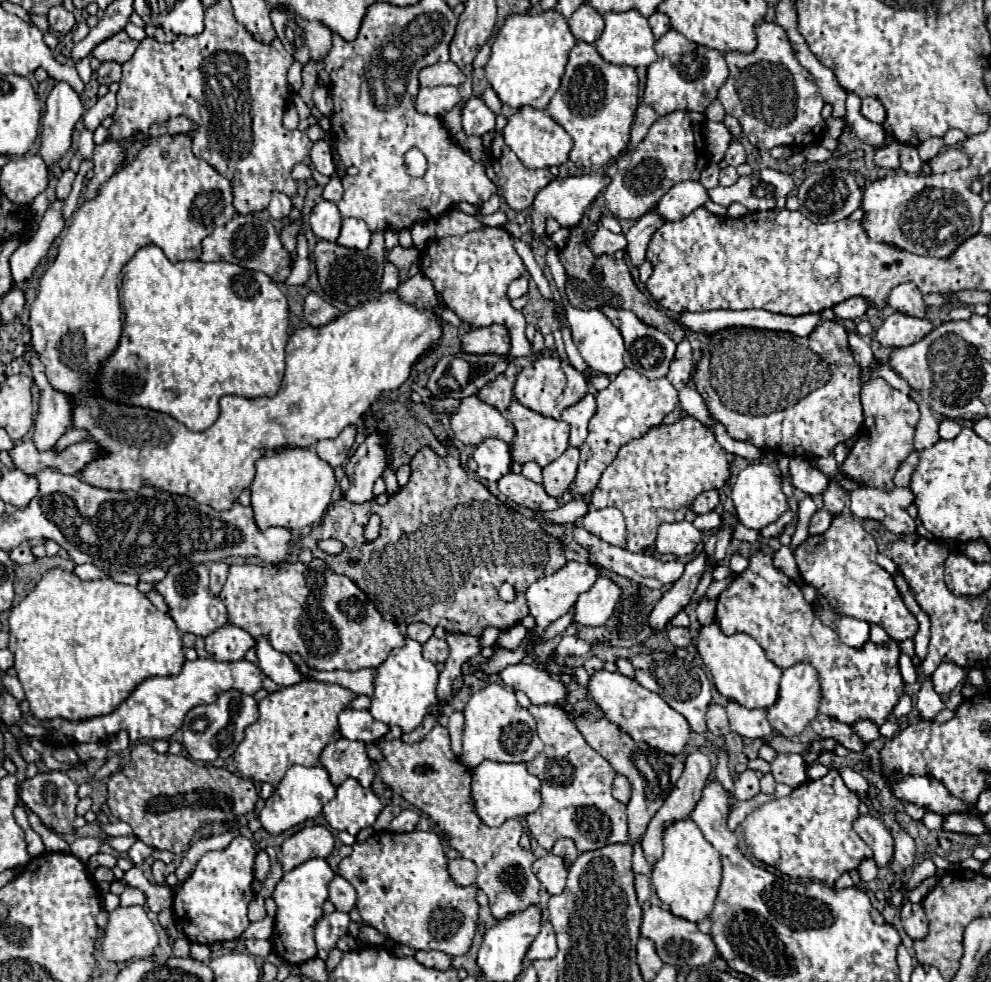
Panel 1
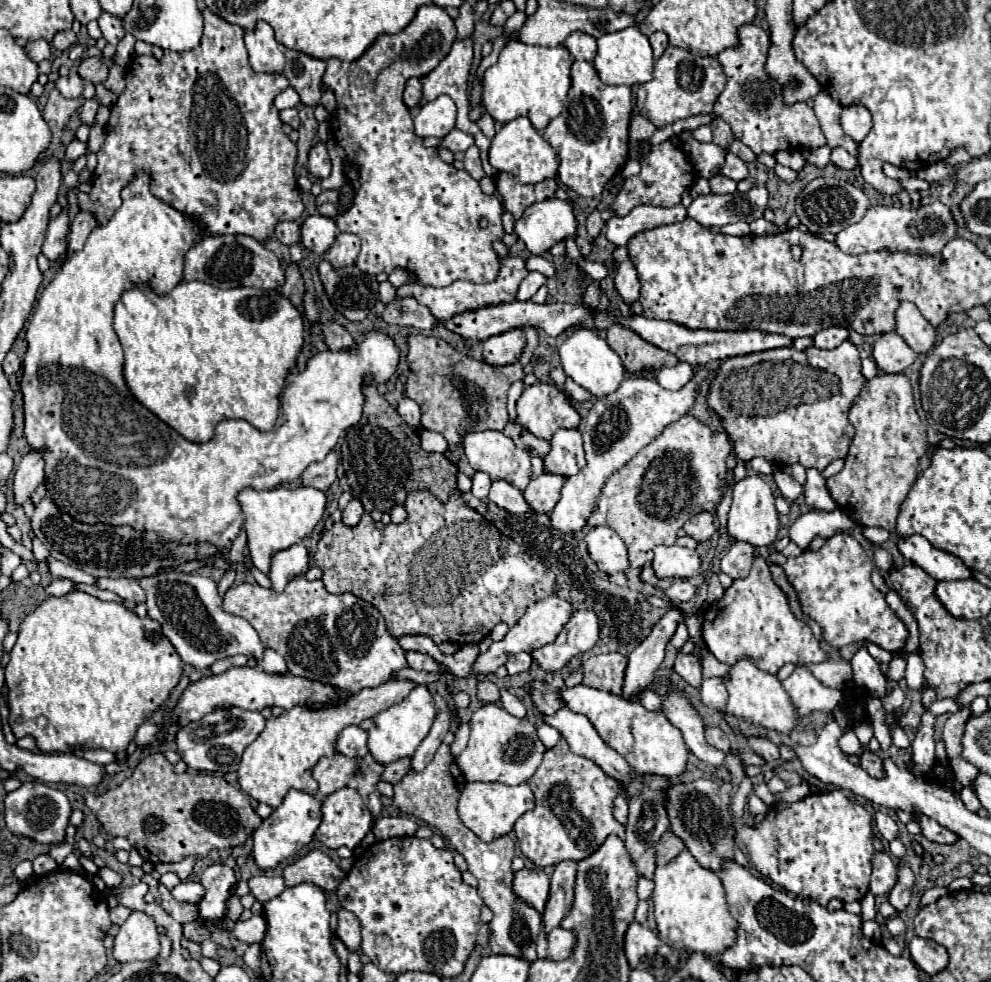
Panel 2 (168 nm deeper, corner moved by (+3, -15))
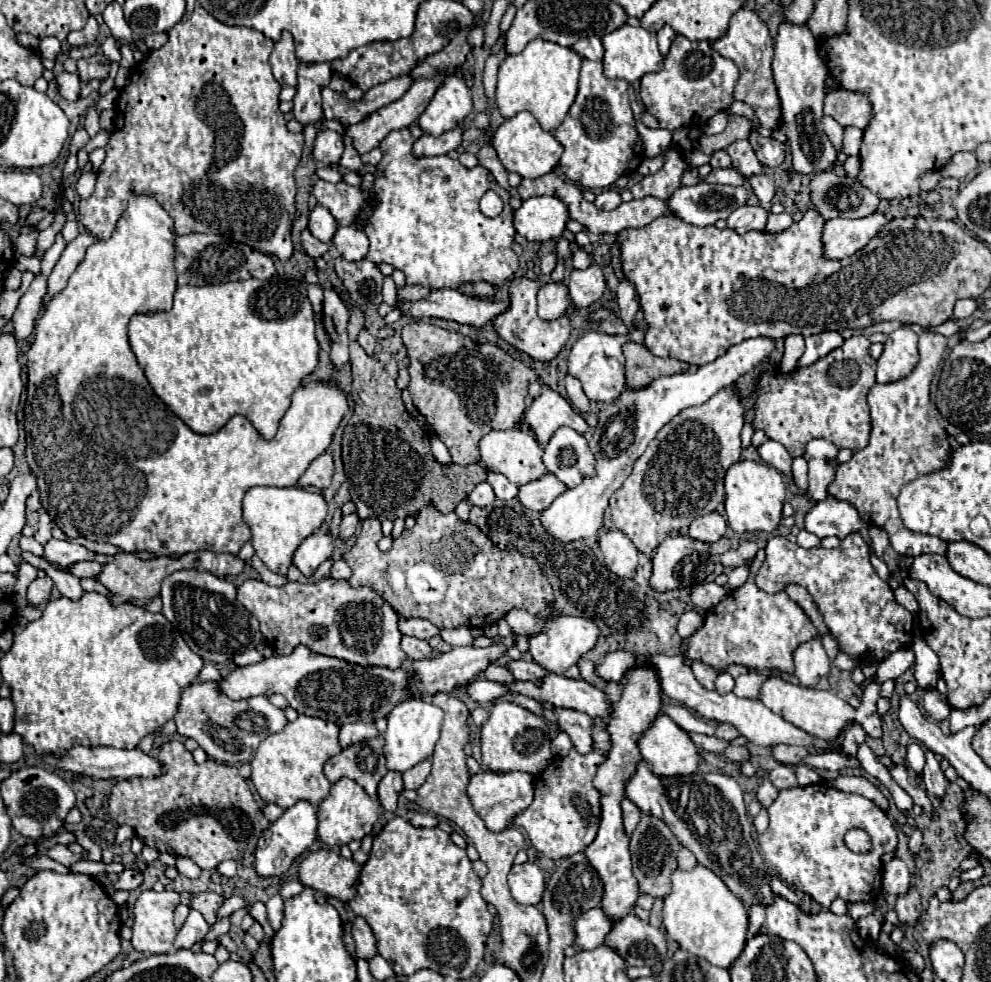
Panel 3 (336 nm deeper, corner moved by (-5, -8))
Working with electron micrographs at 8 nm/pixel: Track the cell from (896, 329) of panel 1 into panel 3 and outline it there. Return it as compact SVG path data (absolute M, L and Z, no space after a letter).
M897 328L889 334L885 350L877 360L877 382L889 384L907 376L919 362L917 352L919 336L909 328Z

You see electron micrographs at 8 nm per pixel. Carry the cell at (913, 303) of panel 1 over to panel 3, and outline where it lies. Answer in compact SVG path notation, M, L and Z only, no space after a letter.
M923 330L919 334L919 354L921 360L915 370L891 384L875 384L867 394L867 404L871 410L871 438L869 444L855 452L853 458L837 468L835 480L829 484L829 496L837 500L847 500L853 504L865 524L879 526L887 532L889 542L897 554L921 556L921 554L945 554L947 542L937 536L923 536L911 532L903 526L897 510L899 490L911 480L925 476L927 472L937 472L943 464L951 460L951 444L945 428L931 416L929 406L929 384L943 360L947 348L947 338Z

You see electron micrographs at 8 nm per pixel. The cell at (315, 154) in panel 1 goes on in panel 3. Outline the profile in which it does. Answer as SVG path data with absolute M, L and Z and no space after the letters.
M321 128L315 138L313 158L325 166L335 166L343 154L343 136L329 128Z

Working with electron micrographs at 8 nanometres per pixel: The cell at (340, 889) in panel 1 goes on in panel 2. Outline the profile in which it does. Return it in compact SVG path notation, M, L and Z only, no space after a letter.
M339 909L337 911L337 937L347 945L349 951L355 951L359 949L359 943L361 943L361 925L359 925L359 919L347 911L347 909Z

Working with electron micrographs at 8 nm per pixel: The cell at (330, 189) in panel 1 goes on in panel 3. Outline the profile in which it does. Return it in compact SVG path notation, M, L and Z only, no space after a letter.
M317 180L313 186L313 194L321 206L325 206L339 226L351 226L361 212L361 208L367 204L367 194L363 188L349 186L345 182L325 182Z

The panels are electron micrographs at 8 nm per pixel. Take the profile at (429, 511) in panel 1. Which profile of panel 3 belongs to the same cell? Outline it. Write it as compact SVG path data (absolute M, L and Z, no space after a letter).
M425 506L415 526L405 530L389 552L377 548L381 536L377 518L363 520L361 534L343 556L353 570L349 582L375 590L405 618L425 618L437 628L485 628L513 608L541 614L553 602L551 584L533 558L521 556L517 550L495 548L479 528L461 522L455 512L441 514L433 506Z

